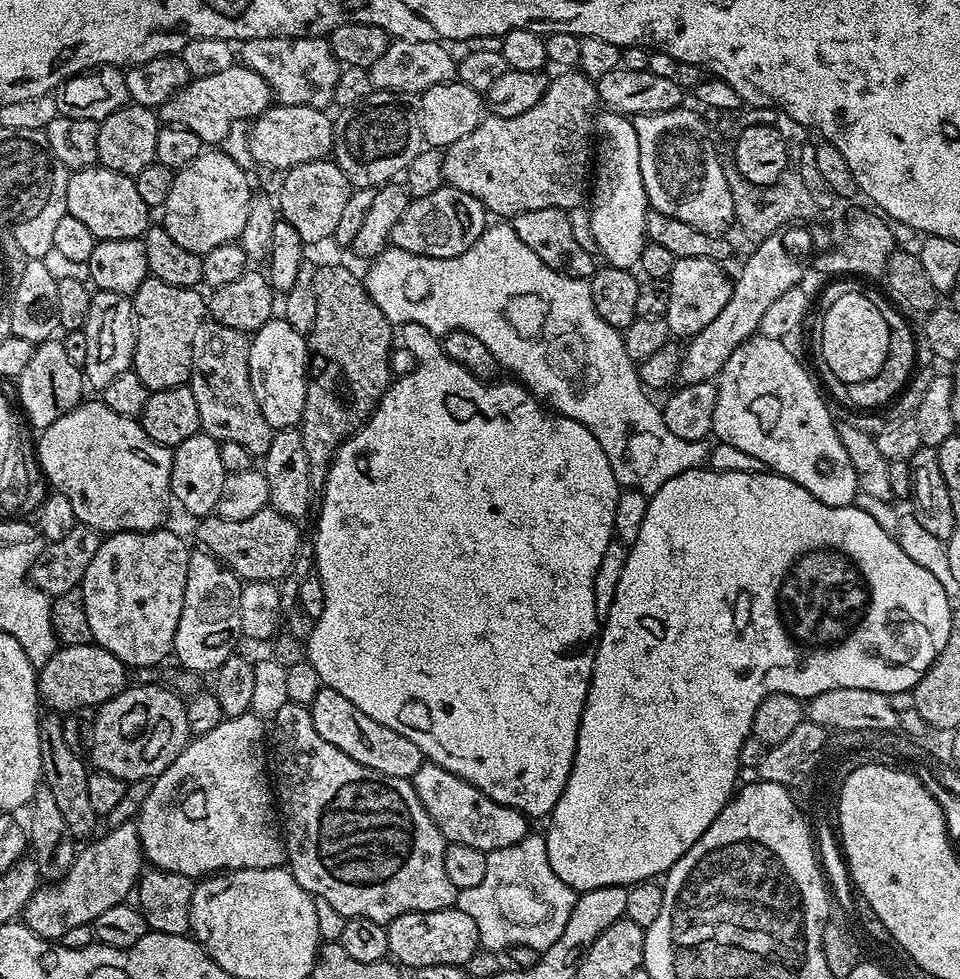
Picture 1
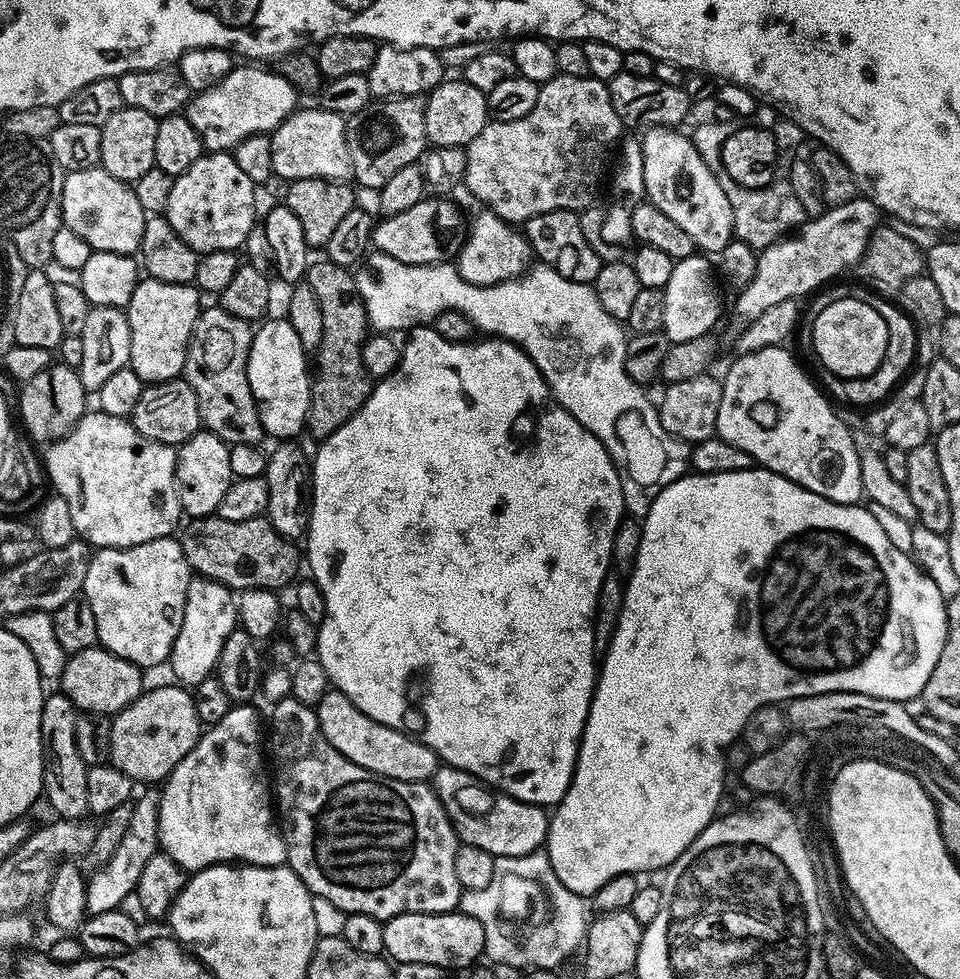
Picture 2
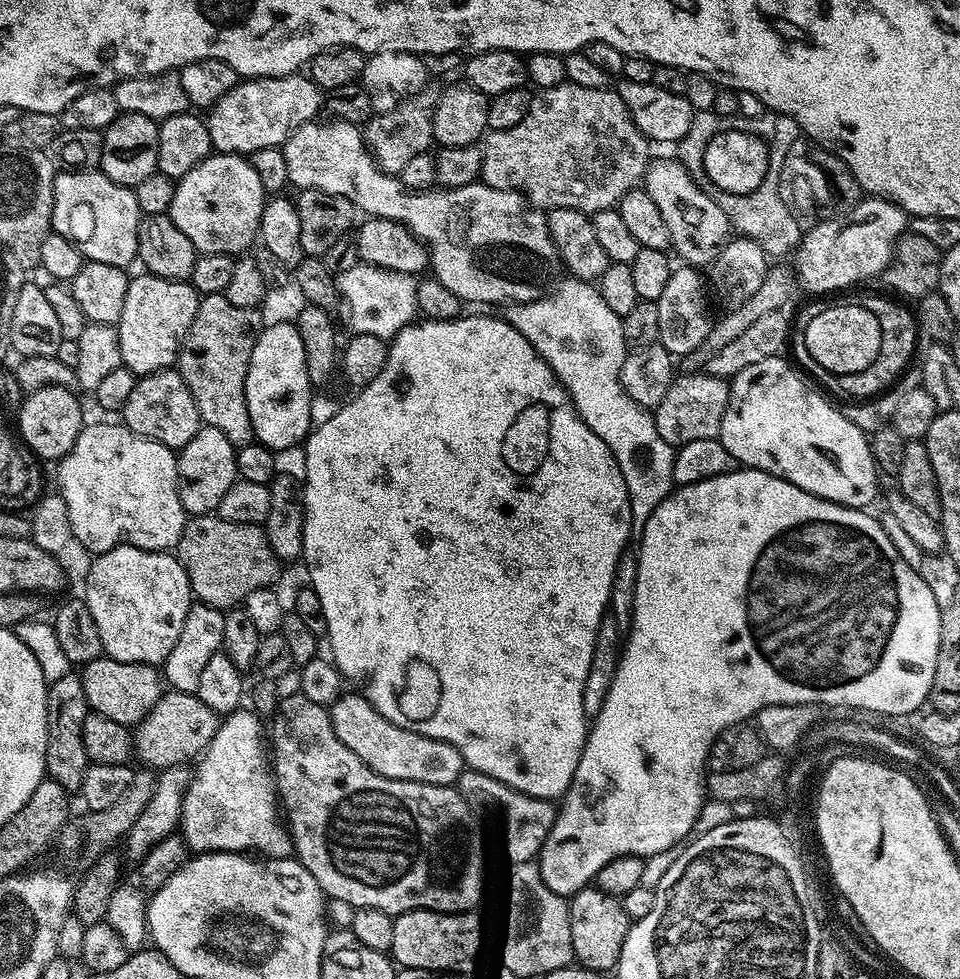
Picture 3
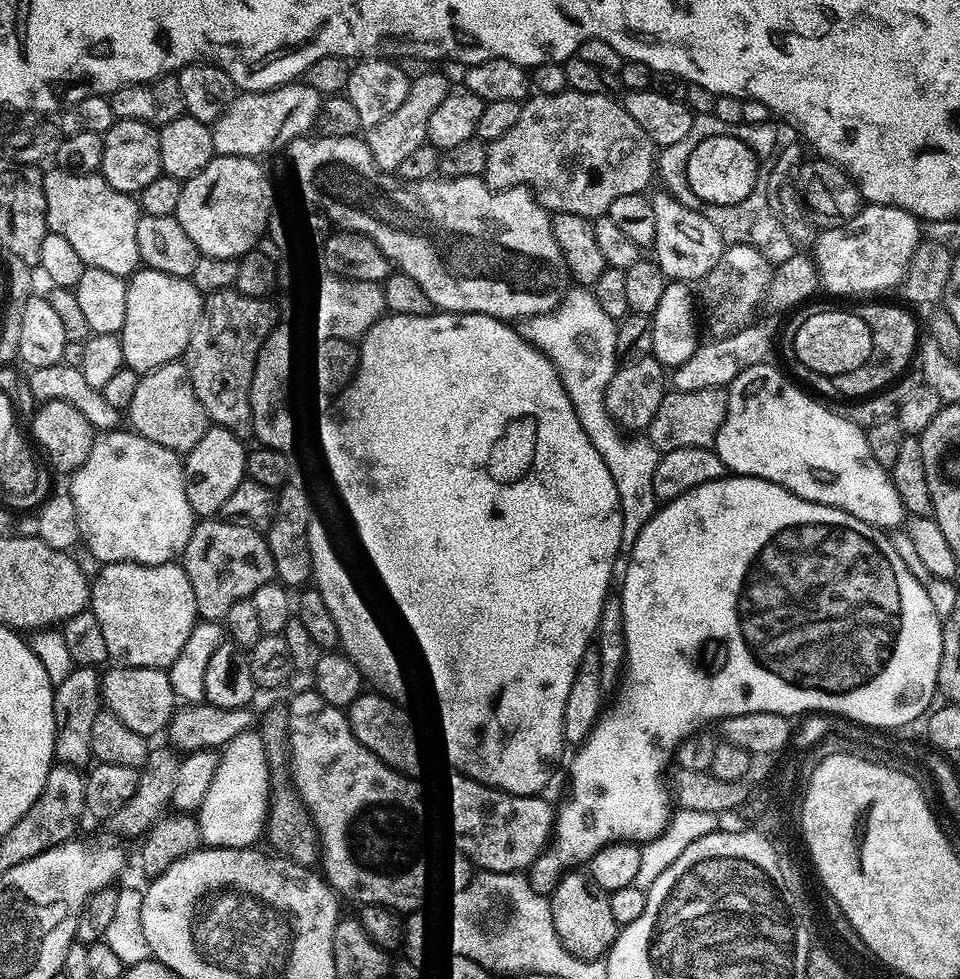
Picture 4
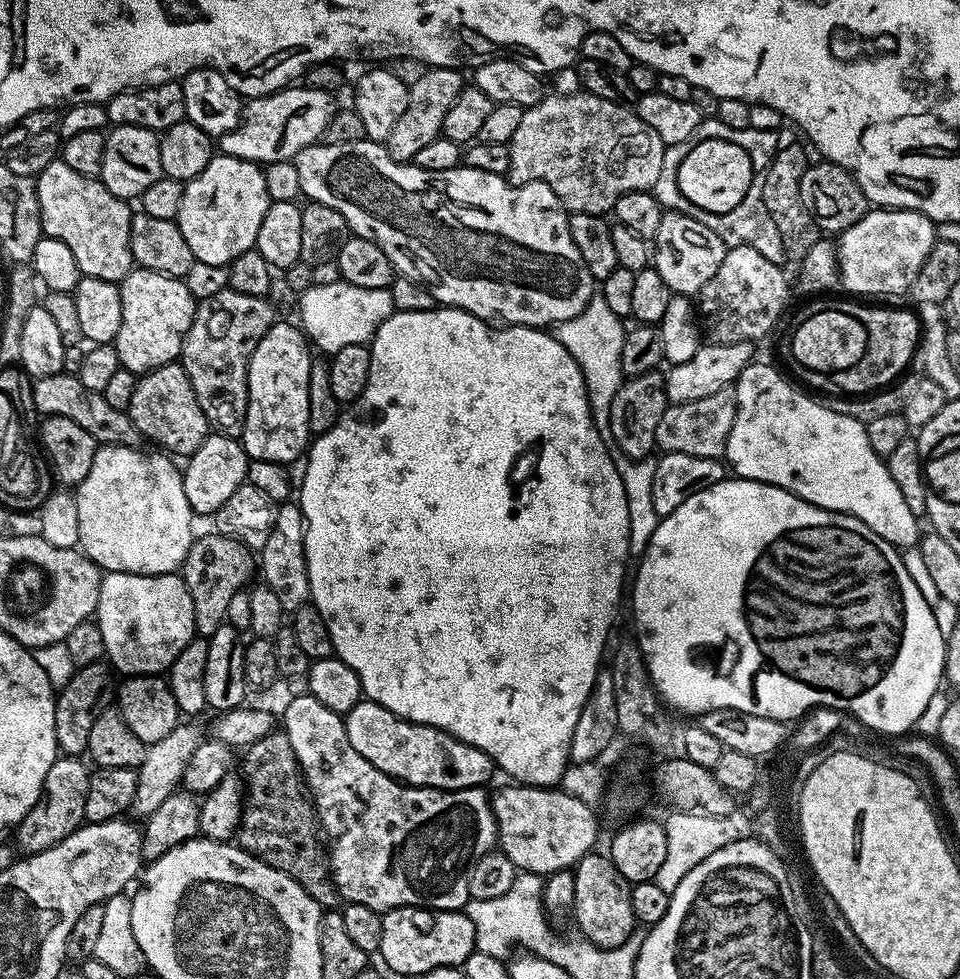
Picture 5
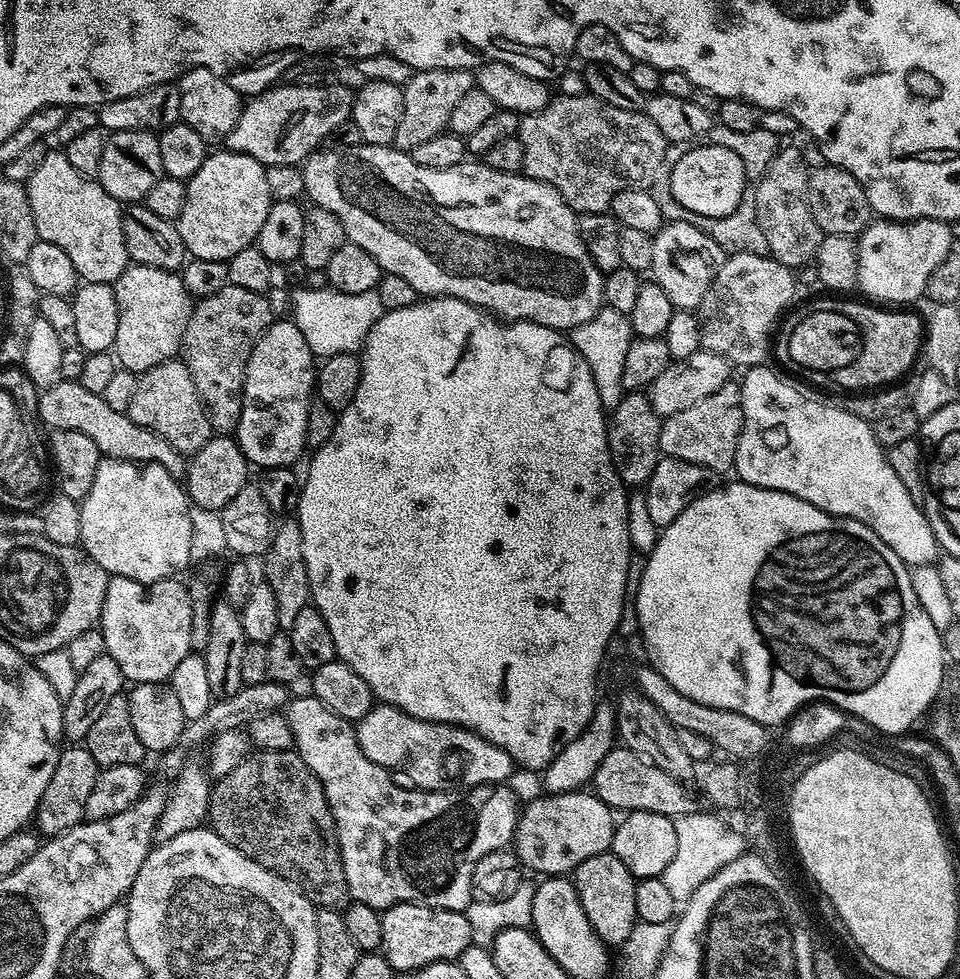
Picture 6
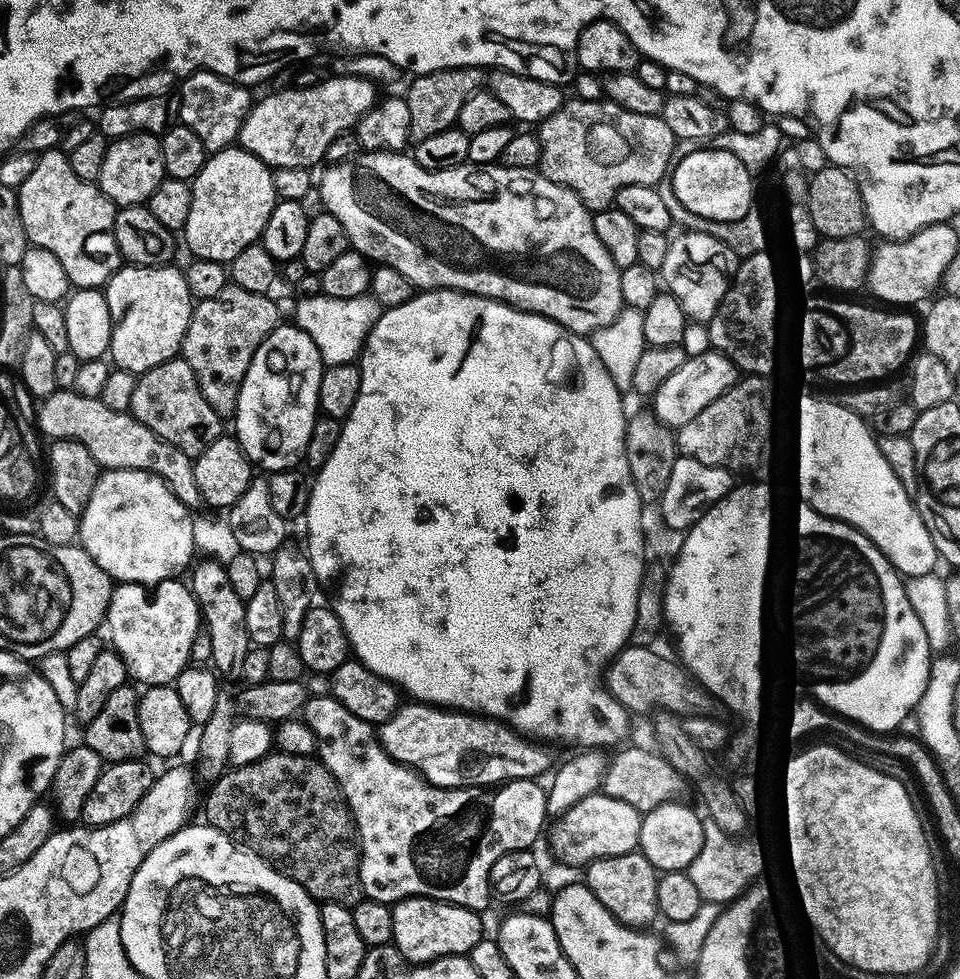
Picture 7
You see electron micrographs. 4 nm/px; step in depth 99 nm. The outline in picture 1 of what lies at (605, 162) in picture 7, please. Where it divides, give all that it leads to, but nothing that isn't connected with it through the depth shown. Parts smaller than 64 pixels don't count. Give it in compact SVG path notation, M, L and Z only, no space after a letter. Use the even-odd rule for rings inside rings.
M564 70L560 76L552 76L548 81L546 94L538 102L538 106L530 106L526 114L518 114L518 118L498 118L488 114L481 120L470 134L463 138L458 138L449 148L443 149L444 154L444 178L451 187L458 190L466 190L466 194L474 194L478 202L482 202L489 213L496 218L511 218L518 214L526 214L526 210L546 210L547 208L579 208L585 203L590 192L590 173L594 168L594 117L598 112L598 97L596 95L596 85L591 78L585 76L579 70Z

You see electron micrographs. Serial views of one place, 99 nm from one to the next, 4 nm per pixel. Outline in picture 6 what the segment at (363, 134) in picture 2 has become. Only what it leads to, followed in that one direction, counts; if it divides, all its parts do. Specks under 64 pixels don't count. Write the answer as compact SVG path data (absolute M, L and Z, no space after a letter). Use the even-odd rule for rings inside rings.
M425 68L417 71L408 84L403 85L404 110L396 131L395 147L410 150L445 131L454 106L473 86L473 73L466 68Z

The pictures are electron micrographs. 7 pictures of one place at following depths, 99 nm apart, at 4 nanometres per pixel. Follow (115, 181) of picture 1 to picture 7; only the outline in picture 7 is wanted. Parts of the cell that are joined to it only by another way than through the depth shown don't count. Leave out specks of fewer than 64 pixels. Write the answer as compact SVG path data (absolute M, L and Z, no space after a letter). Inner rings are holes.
M59 151L56 156L48 156L45 152L35 157L36 165L30 176L19 186L20 217L28 243L33 248L45 248L62 262L62 270L66 270L68 283L73 289L103 289L110 277L122 267L122 257L118 250L118 242L114 238L114 218L118 211L102 189L93 181L78 178L70 166L67 155Z

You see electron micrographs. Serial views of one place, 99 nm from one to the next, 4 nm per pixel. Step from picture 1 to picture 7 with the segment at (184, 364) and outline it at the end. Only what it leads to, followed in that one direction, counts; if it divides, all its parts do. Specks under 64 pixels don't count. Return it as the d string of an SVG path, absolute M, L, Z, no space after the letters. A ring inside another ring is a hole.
M141 264L122 266L114 273L103 289L106 302L112 311L112 347L110 360L115 367L127 372L148 372L154 366L162 366L162 362L177 359L184 347L184 335L190 326L190 318L194 301L186 286L183 271L173 266L157 266L147 268Z

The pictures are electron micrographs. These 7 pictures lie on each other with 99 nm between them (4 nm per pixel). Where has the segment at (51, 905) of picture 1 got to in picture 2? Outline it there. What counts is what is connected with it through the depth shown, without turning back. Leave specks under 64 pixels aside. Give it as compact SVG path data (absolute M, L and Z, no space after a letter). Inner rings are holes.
M147 787L140 798L132 804L134 818L130 818L130 826L126 830L126 838L114 850L110 862L87 877L87 911L91 914L102 914L103 912L114 912L119 909L122 898L136 890L138 878L142 878L142 870L146 862L156 851L160 839L158 838L158 810L160 809L160 793L155 787Z

